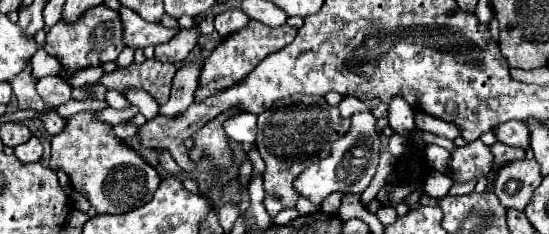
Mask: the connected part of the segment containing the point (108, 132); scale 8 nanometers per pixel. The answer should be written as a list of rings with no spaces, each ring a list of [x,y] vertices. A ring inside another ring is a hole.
[[[79,112],[71,118],[65,118],[65,128],[51,138],[51,168],[55,172],[65,172],[69,176],[71,186],[89,200],[97,214],[123,214],[141,208],[153,198],[161,182],[155,168],[151,168],[133,148],[129,148],[121,138],[117,138],[113,134],[113,126],[95,118],[93,112]]]

